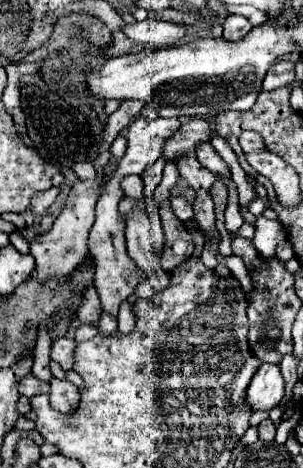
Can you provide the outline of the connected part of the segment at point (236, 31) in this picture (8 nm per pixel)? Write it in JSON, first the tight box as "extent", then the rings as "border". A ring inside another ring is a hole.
{"extent":[223,16,253,40],"border":[[[227,16],[223,20],[223,28],[225,28],[223,30],[225,40],[239,40],[253,28],[253,24],[245,16]]]}

